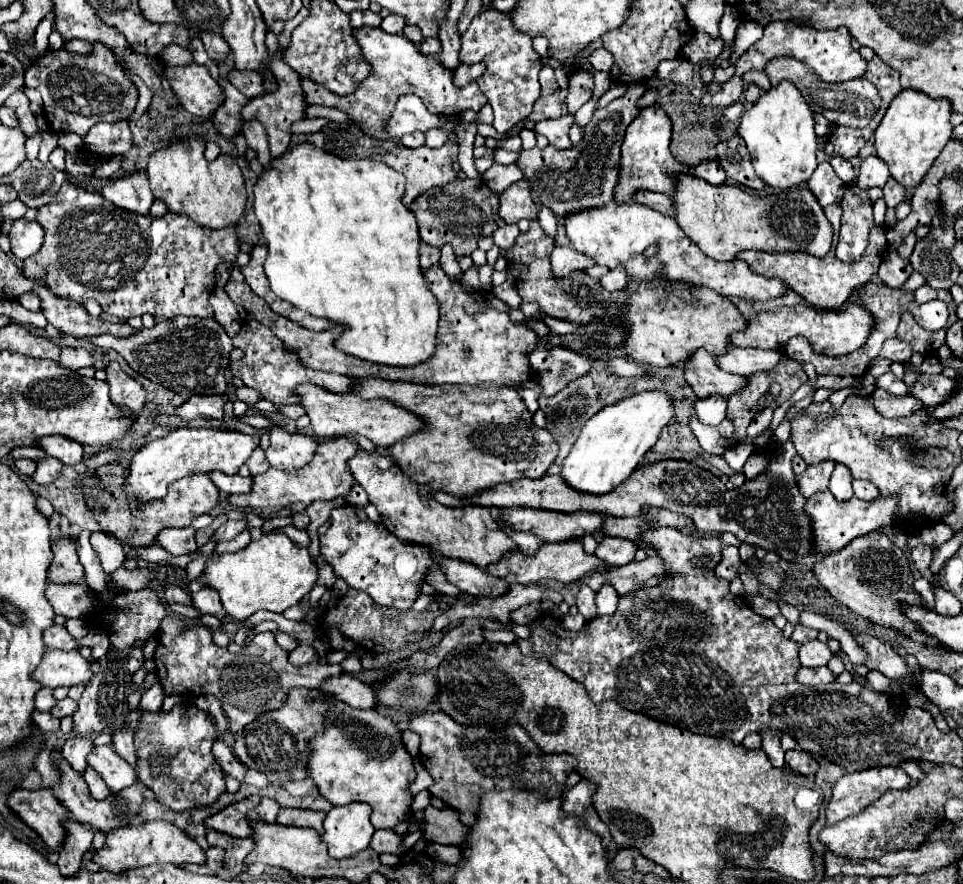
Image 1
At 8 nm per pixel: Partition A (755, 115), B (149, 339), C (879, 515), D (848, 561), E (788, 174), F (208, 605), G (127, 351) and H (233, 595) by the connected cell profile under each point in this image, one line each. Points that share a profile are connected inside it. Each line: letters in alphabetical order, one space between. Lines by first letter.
A E
B G
C
D
F
H

